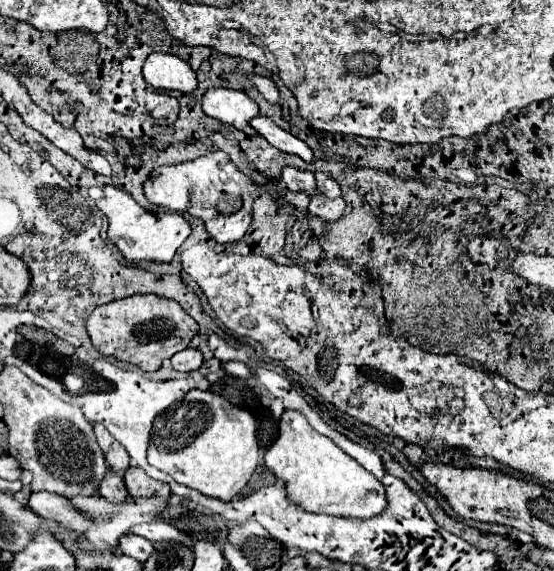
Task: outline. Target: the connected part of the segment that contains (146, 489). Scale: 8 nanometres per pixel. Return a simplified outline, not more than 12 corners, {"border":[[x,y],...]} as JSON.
{"border":[[129,467],[123,475],[129,495],[169,497],[169,485]]}

